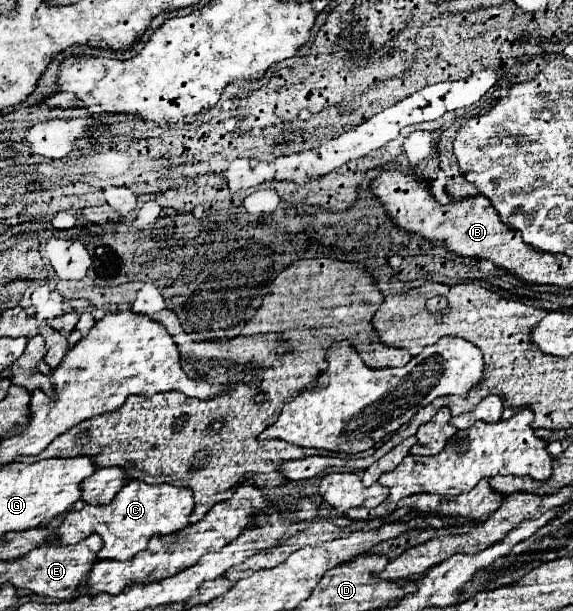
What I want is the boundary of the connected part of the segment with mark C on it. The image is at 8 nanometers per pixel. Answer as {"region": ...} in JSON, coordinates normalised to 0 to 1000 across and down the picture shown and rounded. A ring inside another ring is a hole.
{"region":[[[230,786],[199,812],[188,828],[147,825],[143,835],[122,835],[112,854],[94,867],[105,890],[133,890],[154,881],[161,871],[178,877],[182,890],[171,903],[171,917],[230,917],[244,900],[258,894],[269,874],[304,874],[328,861],[332,838],[339,831],[339,815],[328,799],[307,799],[297,792],[262,795],[248,786]]]}

